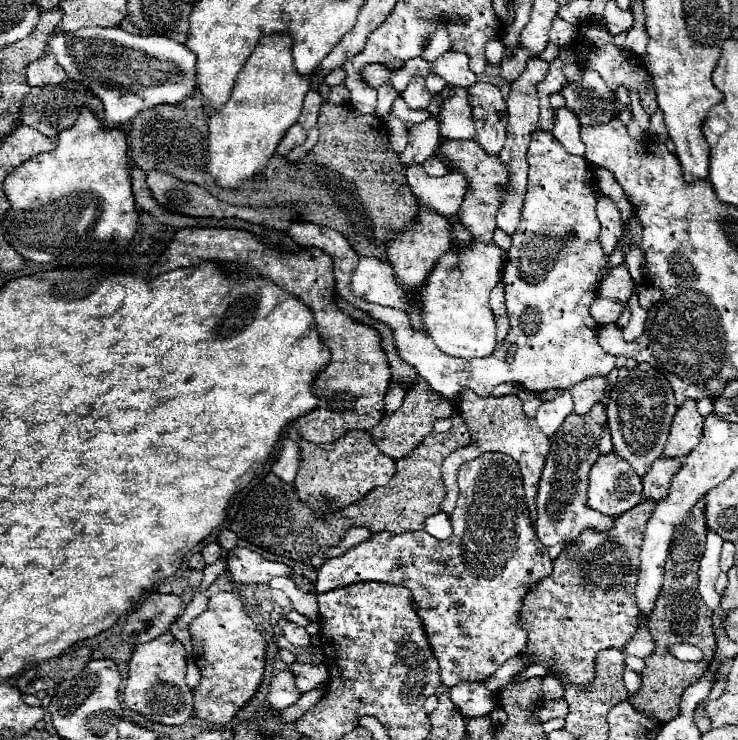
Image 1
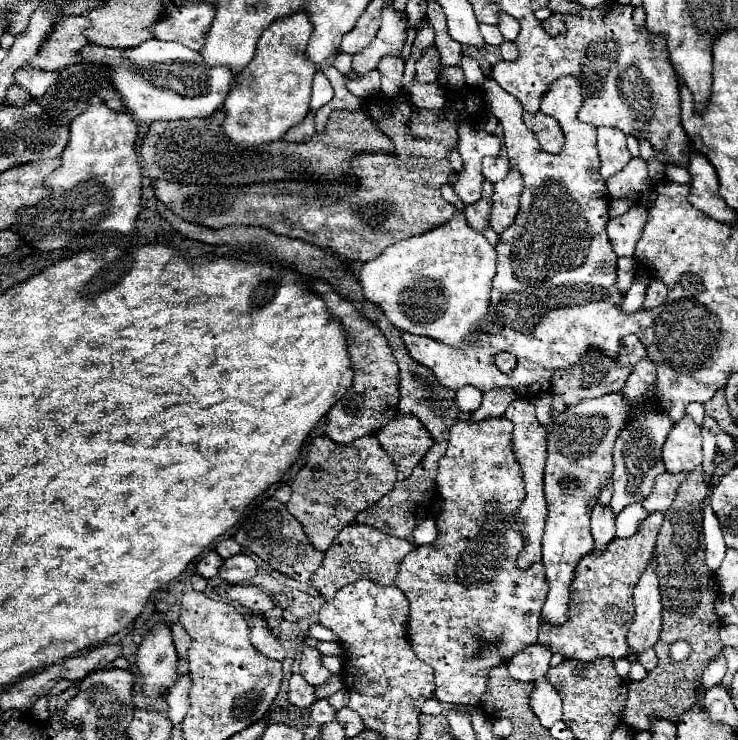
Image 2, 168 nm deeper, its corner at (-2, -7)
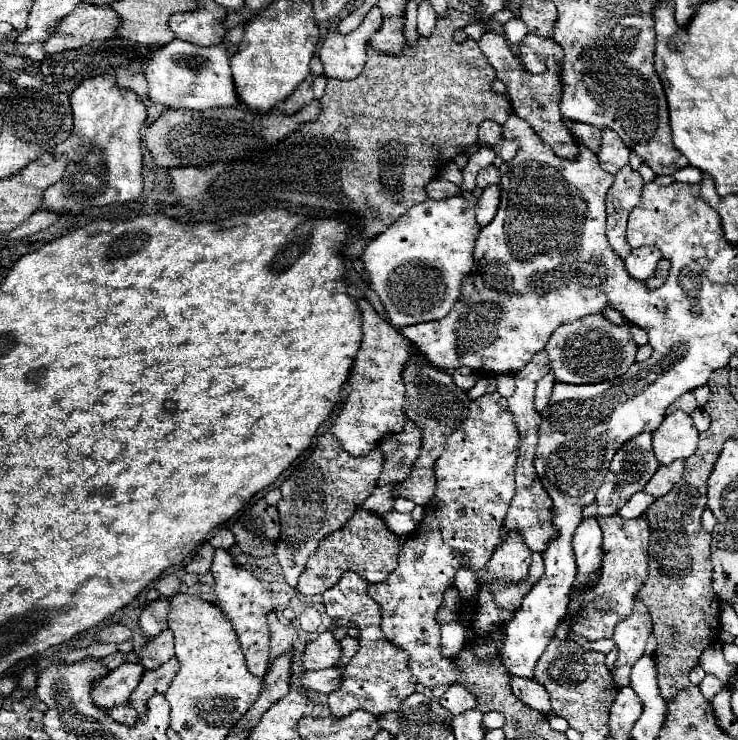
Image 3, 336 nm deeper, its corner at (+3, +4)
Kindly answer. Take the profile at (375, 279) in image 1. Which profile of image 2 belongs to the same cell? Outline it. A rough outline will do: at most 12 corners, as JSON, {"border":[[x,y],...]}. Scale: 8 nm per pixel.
{"border":[[464,213],[366,261],[400,331],[464,349],[496,255]]}

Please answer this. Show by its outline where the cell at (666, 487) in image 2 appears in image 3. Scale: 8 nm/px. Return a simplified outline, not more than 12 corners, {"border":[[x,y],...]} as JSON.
{"border":[[677,460],[659,470],[643,492],[661,498],[683,474],[683,462]]}

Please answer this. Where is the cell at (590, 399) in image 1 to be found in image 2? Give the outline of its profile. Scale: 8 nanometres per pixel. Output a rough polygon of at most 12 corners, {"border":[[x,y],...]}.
{"border":[[600,347],[552,375],[566,405],[616,393],[632,365],[622,367]]}

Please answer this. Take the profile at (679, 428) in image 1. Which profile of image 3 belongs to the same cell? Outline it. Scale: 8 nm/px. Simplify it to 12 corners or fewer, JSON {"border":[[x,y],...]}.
{"border":[[675,410],[653,432],[661,464],[687,460],[699,432],[689,414]]}

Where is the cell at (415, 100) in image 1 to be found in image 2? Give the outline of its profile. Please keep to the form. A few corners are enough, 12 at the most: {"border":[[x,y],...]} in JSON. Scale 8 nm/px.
{"border":[[436,45],[416,63],[420,83],[438,81],[442,69]]}

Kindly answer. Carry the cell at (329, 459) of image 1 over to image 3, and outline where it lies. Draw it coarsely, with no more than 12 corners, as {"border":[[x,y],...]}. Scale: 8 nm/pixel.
{"border":[[325,432],[281,484],[275,556],[297,584],[375,490],[383,452]]}

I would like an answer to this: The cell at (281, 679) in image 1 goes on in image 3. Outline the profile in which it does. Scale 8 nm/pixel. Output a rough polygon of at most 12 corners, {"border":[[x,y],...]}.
{"border":[[335,668],[303,672],[301,688],[329,694],[341,686]]}

